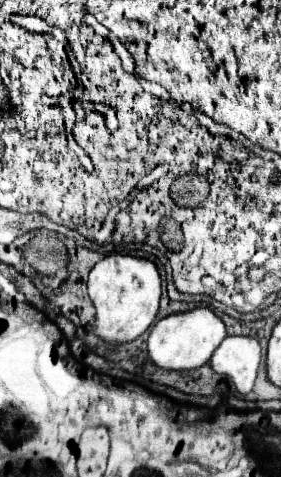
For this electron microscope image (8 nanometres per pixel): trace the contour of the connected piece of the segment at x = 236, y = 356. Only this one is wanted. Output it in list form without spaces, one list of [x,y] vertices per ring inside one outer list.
[[[226,336],[214,352],[214,358],[210,358],[210,368],[220,376],[230,378],[234,388],[240,394],[246,394],[254,386],[260,358],[262,350],[258,340],[248,336]]]

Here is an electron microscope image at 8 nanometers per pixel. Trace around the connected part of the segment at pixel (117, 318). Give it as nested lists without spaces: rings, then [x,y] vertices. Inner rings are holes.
[[[122,254],[102,258],[88,276],[88,296],[96,308],[96,318],[92,324],[94,334],[112,346],[136,340],[156,322],[160,294],[160,274],[154,262]]]

